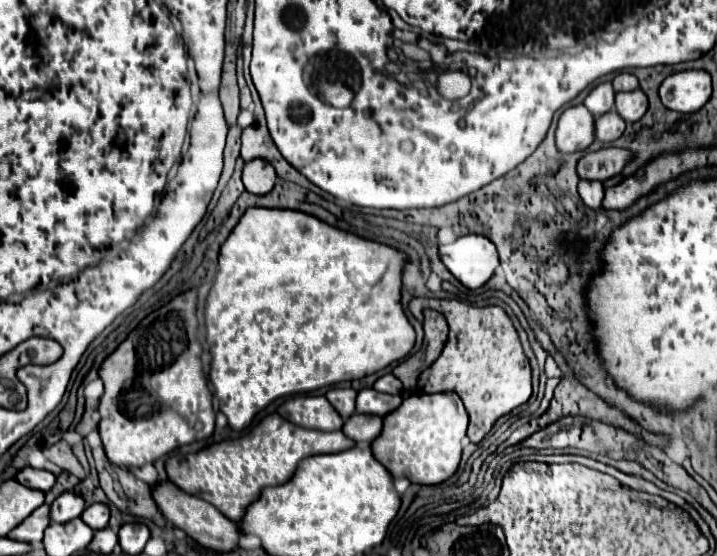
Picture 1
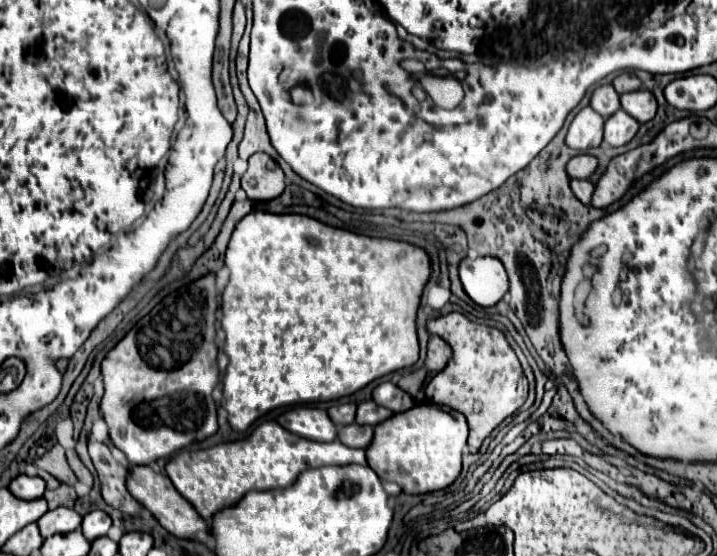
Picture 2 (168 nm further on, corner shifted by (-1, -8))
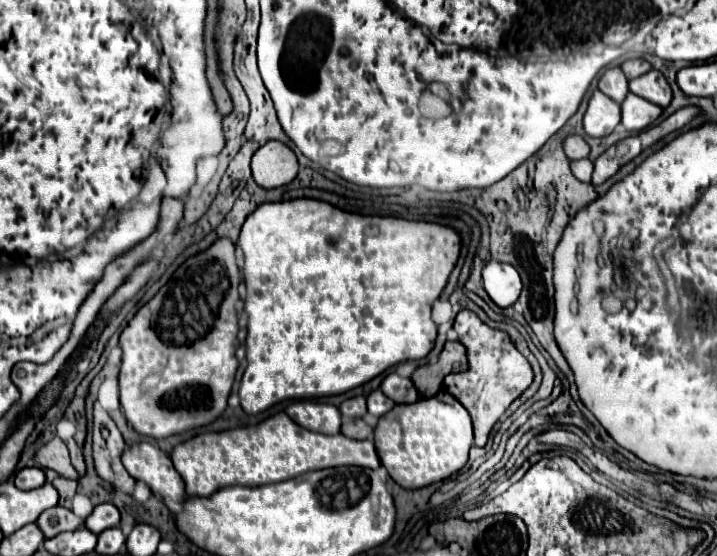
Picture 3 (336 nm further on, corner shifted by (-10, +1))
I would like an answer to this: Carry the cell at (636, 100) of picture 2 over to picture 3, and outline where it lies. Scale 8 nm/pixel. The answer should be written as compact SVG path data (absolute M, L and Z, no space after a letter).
M648 71L644 75L640 75L638 79L630 81L630 91L638 97L648 99L650 103L656 103L658 107L668 107L670 99L672 99L672 91L670 85L666 83L664 75L658 71Z

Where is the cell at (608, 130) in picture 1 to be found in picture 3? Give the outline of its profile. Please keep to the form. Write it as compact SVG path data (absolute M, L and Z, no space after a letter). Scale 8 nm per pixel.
M628 93L628 97L622 103L622 121L620 125L626 131L642 131L650 123L654 123L660 117L662 109L634 93Z

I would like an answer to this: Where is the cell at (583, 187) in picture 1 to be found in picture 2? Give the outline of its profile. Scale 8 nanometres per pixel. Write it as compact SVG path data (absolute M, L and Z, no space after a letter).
M573 178L573 180L571 180L571 190L573 190L573 194L575 194L583 204L589 204L591 192L595 190L595 186L593 186L589 180L577 180L577 178Z

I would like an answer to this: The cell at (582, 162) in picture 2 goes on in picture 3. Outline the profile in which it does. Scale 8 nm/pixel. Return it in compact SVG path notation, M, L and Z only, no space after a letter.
M570 135L564 139L564 151L568 155L568 159L576 161L576 159L584 159L590 155L590 147L588 143L580 137L580 135Z

